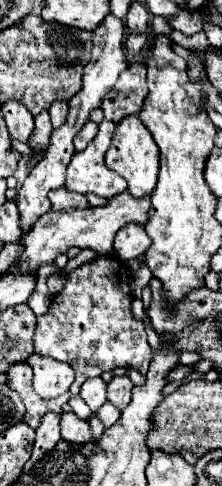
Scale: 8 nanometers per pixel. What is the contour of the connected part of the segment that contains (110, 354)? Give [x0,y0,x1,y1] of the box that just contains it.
[34,256,152,402]

